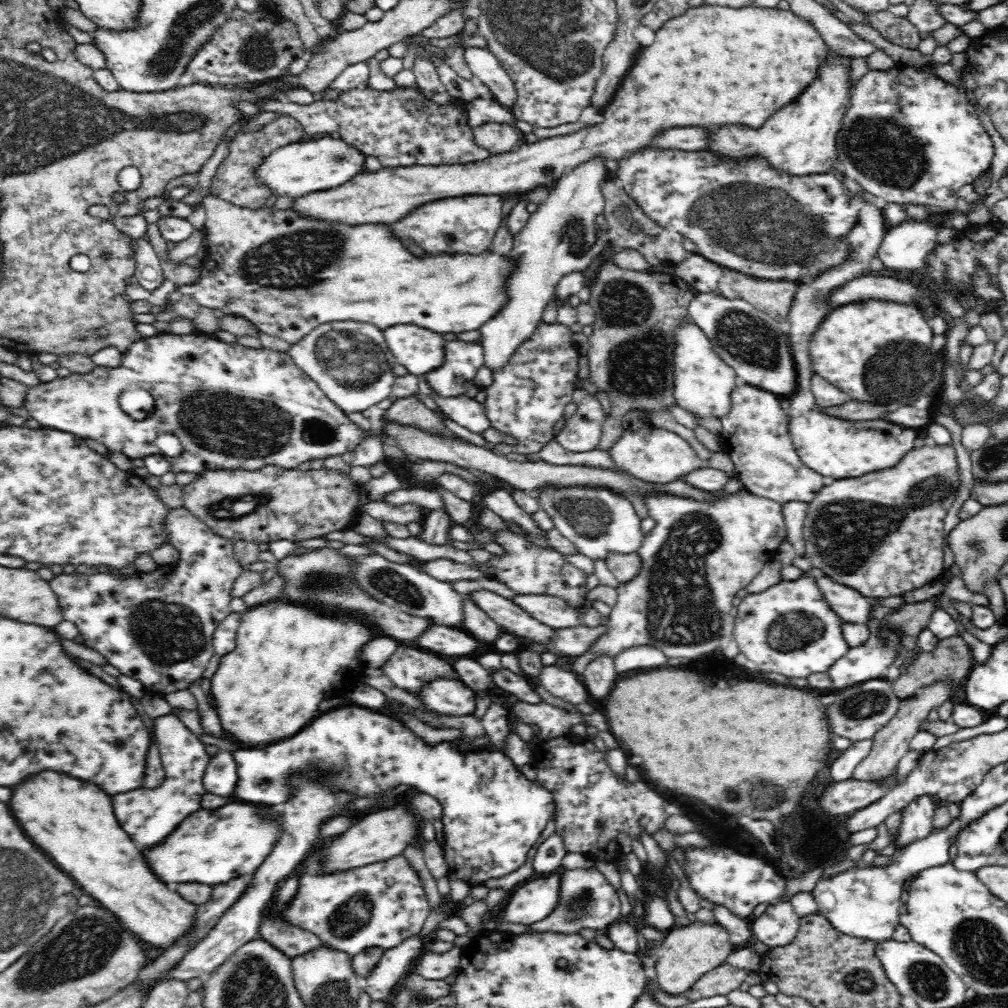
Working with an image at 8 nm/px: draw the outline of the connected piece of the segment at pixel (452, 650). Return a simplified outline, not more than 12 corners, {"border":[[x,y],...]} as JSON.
{"border":[[428,626],[414,646],[451,658],[480,644],[466,632]]}

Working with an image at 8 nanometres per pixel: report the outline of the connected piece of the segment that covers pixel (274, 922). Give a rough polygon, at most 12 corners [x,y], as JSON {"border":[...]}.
{"border":[[264,918],[258,937],[290,959],[328,947],[281,918]]}

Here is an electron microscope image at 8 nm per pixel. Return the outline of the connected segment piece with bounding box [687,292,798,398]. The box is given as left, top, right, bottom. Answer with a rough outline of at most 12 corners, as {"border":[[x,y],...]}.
{"border":[[745,300],[687,309],[745,384],[780,398],[798,374],[785,323]]}

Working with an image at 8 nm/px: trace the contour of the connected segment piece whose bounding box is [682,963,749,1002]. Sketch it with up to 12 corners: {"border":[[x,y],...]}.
{"border":[[722,964],[682,995],[689,1002],[726,996],[749,972]]}

